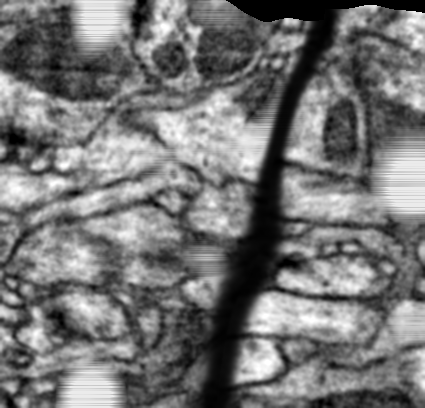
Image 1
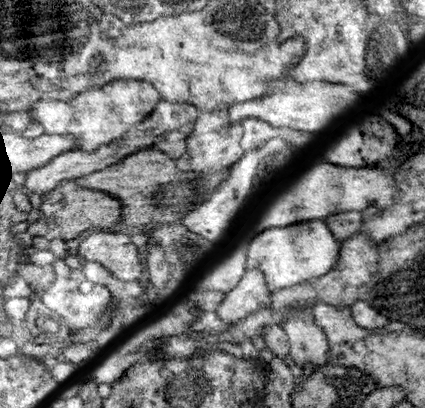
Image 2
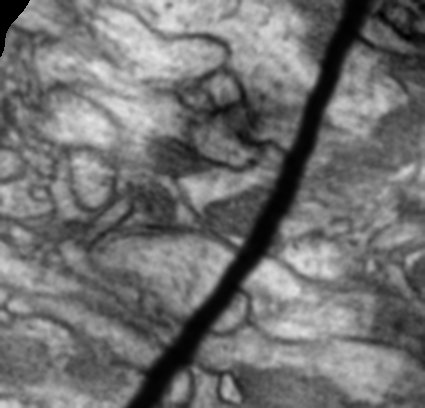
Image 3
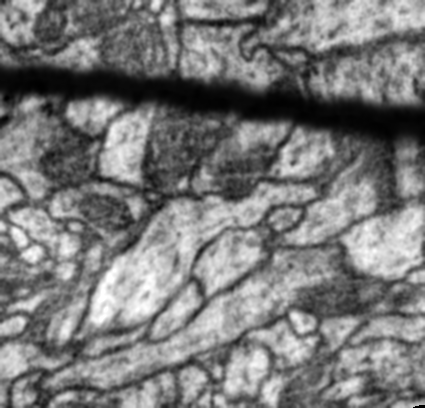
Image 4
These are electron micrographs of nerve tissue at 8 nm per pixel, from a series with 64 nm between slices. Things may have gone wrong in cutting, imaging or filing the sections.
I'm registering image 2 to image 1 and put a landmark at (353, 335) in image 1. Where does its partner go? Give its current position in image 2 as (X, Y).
(394, 201)

